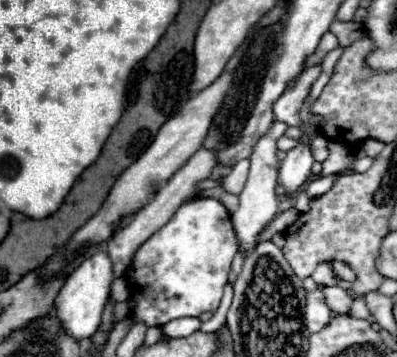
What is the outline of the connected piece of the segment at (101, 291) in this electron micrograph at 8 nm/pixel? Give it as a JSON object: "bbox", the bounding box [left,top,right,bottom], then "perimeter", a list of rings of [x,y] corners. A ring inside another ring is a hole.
{"bbox":[54,251,114,341],"perimeter":[[[98,251],[96,255],[88,257],[64,283],[60,293],[56,295],[54,309],[56,309],[56,319],[66,331],[66,335],[74,337],[76,341],[90,339],[98,327],[100,327],[100,315],[104,311],[104,303],[108,301],[110,295],[110,285],[114,281],[114,271],[112,263],[108,259],[106,251]]]}

